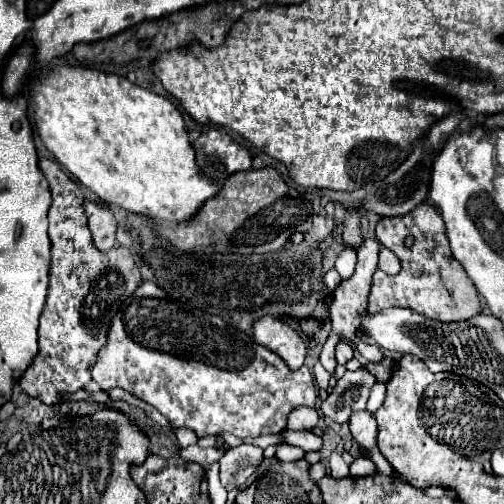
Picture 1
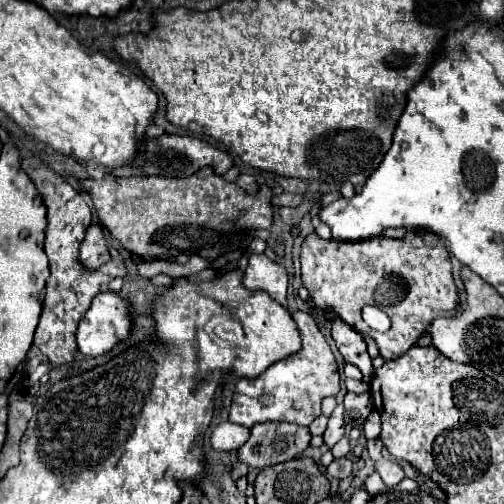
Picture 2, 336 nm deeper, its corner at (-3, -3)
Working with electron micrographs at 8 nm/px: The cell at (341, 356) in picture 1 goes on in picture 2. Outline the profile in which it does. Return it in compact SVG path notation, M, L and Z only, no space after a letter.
M336 318L332 322L332 338L334 338L340 354L344 356L344 360L358 366L364 374L364 382L370 382L374 378L374 368L372 368L372 360L368 356L364 338L352 326L344 324L344 320L340 320L340 318Z

